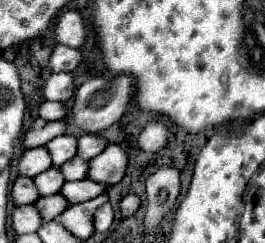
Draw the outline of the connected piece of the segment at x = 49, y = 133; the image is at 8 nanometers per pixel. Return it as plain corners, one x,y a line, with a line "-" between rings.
37,118
31,128
27,130
27,134
23,136
23,146
25,148
37,148
37,146
45,146
51,138
61,136
65,132
65,122
57,120
57,122
43,122
41,118

